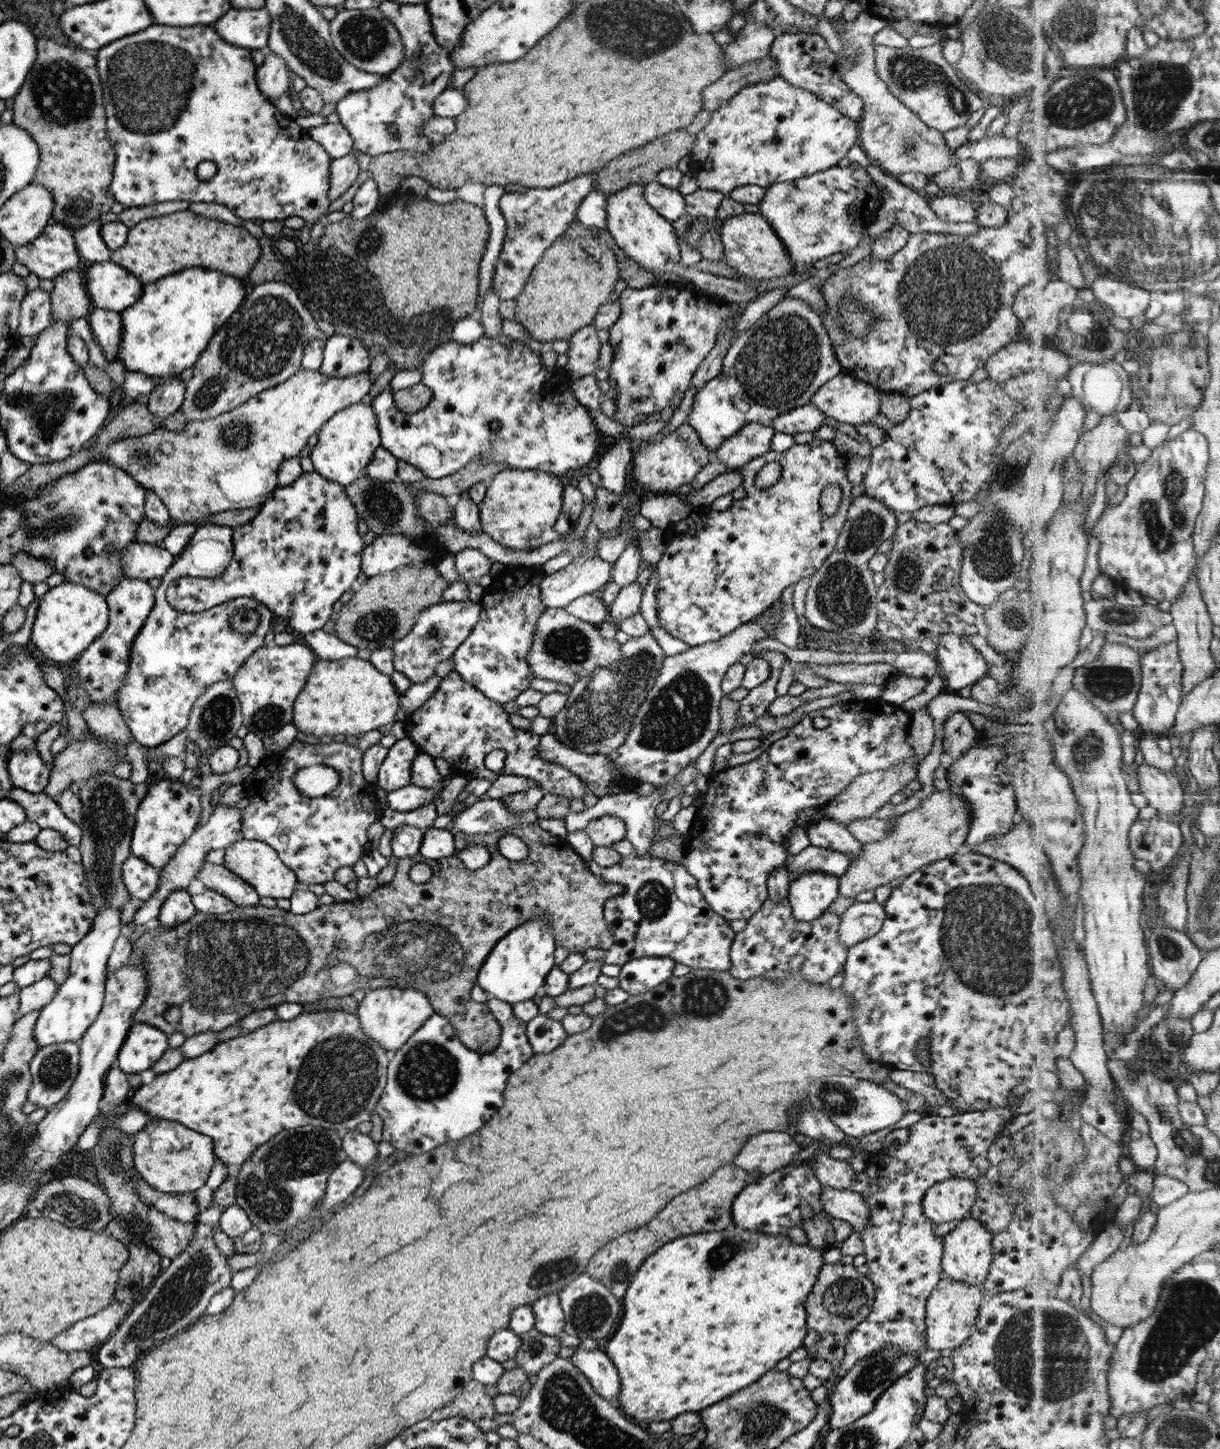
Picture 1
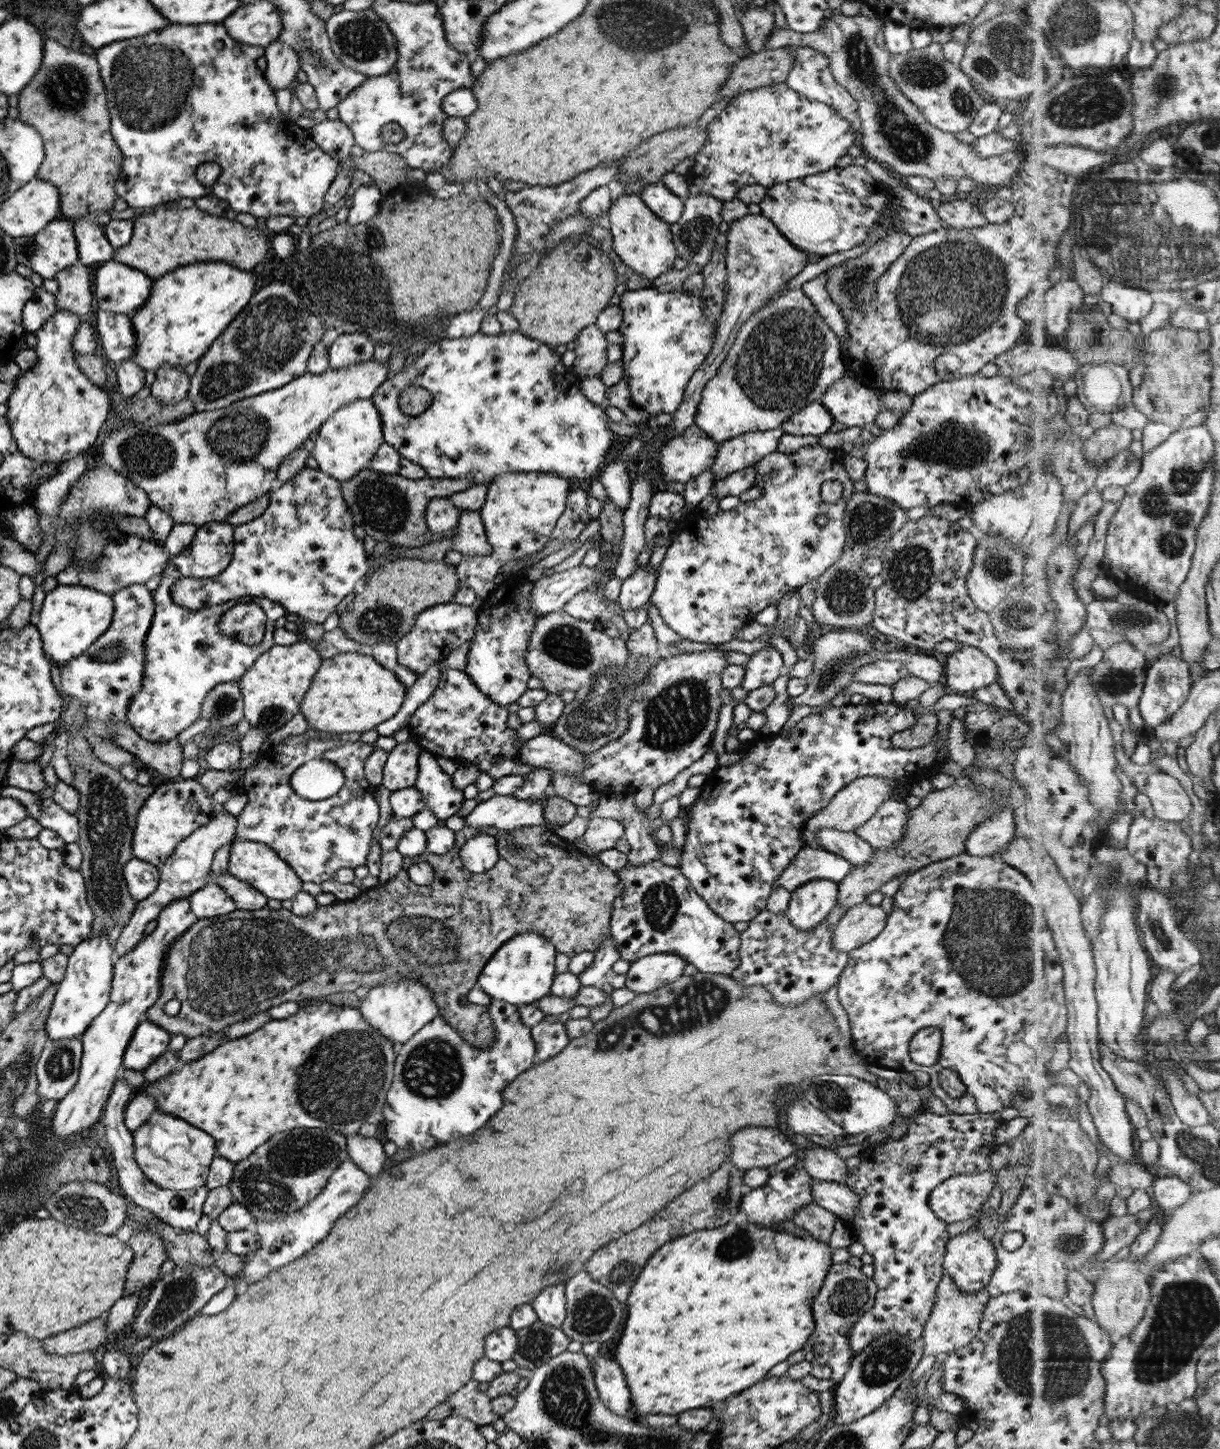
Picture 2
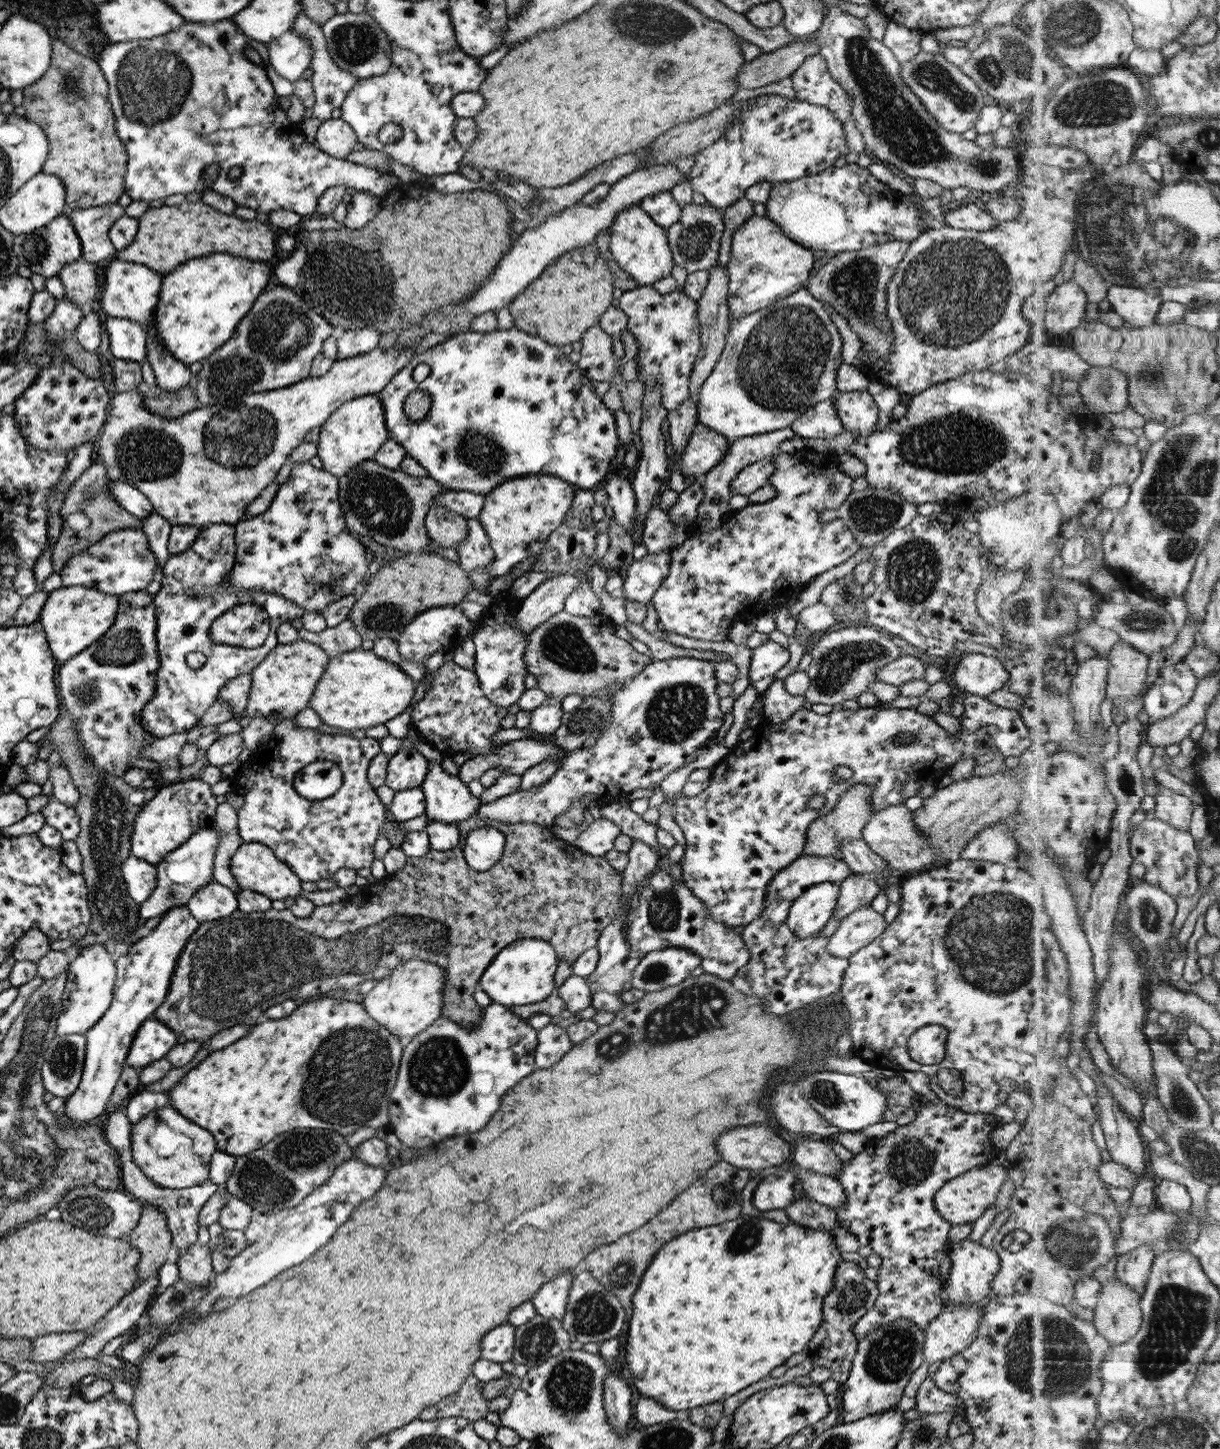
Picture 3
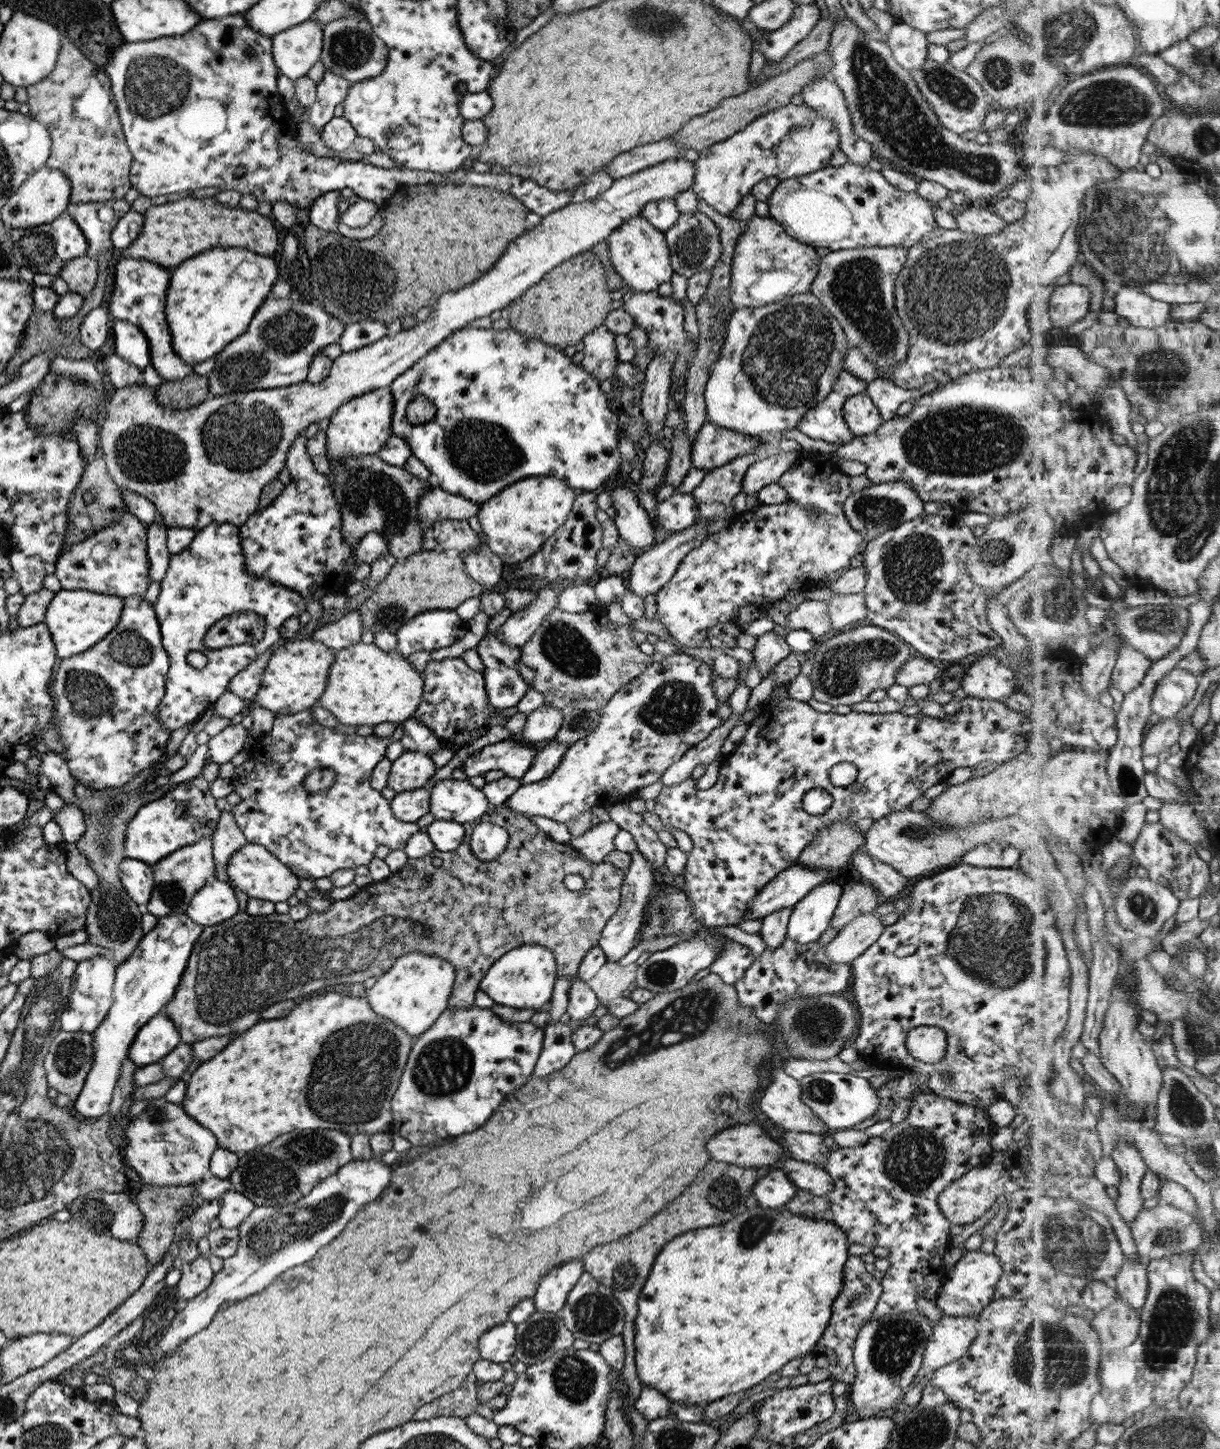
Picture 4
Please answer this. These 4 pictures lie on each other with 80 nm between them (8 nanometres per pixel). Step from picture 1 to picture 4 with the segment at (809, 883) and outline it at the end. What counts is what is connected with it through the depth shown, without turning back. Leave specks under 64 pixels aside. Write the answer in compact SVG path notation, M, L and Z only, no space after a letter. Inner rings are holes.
M823 882L811 888L792 907L786 935L799 944L816 941L830 926L832 912L837 906L841 887L836 883Z

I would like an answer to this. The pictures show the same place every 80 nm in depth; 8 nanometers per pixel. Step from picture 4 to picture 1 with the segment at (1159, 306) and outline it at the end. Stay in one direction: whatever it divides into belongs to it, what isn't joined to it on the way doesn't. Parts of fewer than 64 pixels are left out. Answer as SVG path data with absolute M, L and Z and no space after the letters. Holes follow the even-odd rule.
M1102 272L1093 283L1094 297L1103 306L1109 306L1112 312L1131 320L1141 319L1149 308L1151 292L1134 287L1125 280L1113 280Z

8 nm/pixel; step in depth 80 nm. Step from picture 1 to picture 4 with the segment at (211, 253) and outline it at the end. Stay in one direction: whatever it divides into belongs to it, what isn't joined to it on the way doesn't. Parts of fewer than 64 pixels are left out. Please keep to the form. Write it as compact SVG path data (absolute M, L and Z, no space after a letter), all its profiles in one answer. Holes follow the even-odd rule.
M180 195L156 201L143 213L142 233L127 248L117 252L120 258L134 258L154 262L172 269L184 260L210 248L229 246L244 248L263 256L271 256L277 250L275 222L257 212L238 207L225 207L213 198L192 198Z

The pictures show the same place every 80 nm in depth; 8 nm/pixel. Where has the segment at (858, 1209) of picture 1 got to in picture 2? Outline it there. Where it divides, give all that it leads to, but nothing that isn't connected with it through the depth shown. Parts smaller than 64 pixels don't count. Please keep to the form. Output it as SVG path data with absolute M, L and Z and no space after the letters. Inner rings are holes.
M811 1179L809 1192L813 1202L831 1212L835 1218L847 1221L857 1210L857 1196L844 1184Z

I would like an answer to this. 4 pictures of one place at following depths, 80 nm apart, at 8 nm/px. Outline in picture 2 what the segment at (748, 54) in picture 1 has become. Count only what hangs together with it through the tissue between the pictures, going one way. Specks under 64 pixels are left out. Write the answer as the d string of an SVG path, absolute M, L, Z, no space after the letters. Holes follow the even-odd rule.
M763 6L747 9L737 19L742 28L745 46L750 52L757 53L763 50L765 41L774 28L772 9Z

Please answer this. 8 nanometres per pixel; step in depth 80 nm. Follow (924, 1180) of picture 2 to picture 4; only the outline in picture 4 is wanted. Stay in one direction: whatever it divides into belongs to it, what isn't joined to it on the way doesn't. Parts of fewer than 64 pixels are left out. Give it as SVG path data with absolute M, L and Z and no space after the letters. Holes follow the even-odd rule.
M928 1090L916 1092L911 1101L903 1122L891 1124L891 1128L877 1138L869 1137L863 1146L829 1150L829 1157L825 1157L823 1165L833 1184L826 1198L832 1223L845 1233L848 1241L889 1250L886 1259L889 1268L879 1280L882 1291L867 1323L898 1312L919 1312L932 1324L943 1317L936 1305L936 1294L946 1275L942 1269L942 1259L949 1247L949 1227L952 1224L941 1214L936 1199L953 1180L961 1178L977 1165L983 1165L994 1152L990 1140L995 1126L987 1120L983 1109L949 1100Z

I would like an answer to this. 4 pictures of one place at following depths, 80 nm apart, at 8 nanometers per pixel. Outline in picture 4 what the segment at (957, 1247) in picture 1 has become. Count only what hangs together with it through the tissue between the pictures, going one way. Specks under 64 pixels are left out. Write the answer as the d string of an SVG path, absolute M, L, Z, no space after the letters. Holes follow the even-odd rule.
M965 1250L953 1268L948 1271L936 1294L937 1308L945 1317L977 1318L980 1310L993 1298L996 1284L1002 1270L999 1260L991 1254L983 1254L979 1250Z

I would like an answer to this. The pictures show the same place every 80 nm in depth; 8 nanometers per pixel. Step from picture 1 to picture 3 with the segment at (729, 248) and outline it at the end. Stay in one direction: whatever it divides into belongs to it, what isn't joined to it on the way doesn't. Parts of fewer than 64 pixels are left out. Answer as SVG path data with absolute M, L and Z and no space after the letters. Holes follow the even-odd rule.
M755 215L747 218L733 232L730 240L729 260L726 263L728 320L766 308L774 301L803 288L803 282L809 280L813 261L810 249L786 238L771 220ZM687 398L676 406L672 411L668 411L666 414L667 422L669 422L668 434L670 444L675 452L675 456L678 457L682 448L687 444L690 432L697 423L696 422L696 406L694 402Z

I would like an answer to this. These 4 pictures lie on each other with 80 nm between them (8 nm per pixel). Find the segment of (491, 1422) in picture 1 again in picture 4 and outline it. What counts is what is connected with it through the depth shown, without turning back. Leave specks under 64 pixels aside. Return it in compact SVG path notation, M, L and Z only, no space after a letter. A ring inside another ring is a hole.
M469 1373L459 1388L443 1394L443 1396L429 1402L425 1408L417 1410L413 1414L412 1420L420 1421L433 1416L451 1416L463 1419L464 1416L475 1414L476 1405L479 1403L477 1398L478 1388L475 1382L477 1382L477 1378Z

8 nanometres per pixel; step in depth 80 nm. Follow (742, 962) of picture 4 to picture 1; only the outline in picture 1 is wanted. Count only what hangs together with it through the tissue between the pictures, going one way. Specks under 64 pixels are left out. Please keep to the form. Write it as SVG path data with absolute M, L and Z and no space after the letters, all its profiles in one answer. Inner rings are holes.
M635 854L621 857L617 864L597 866L593 861L587 861L586 867L591 874L600 876L605 882L619 884L621 892L610 896L603 905L603 917L611 931L613 944L607 950L586 948L581 953L583 960L599 961L601 964L617 964L617 966L636 958L659 956L670 958L679 964L685 964L691 969L728 970L730 967L729 945L735 932L727 924L727 920L715 914L706 903L697 888L695 878L691 876L682 864L664 861L651 856Z

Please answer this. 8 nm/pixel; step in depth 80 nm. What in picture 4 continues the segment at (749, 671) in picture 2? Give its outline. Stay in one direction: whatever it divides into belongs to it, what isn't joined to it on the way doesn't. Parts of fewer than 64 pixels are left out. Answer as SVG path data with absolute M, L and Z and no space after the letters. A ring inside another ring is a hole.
M771 630L757 637L755 649L752 651L752 661L757 665L761 677L765 678L769 675L769 671L773 669L773 666L787 657L789 652L785 638L780 638Z

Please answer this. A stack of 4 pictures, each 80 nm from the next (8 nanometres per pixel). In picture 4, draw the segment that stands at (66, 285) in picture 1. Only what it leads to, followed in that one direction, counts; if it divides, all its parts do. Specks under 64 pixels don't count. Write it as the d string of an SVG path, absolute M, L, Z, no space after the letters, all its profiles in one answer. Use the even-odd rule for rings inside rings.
M86 254L68 260L57 276L67 285L68 292L85 298L93 290L97 278L97 263Z

